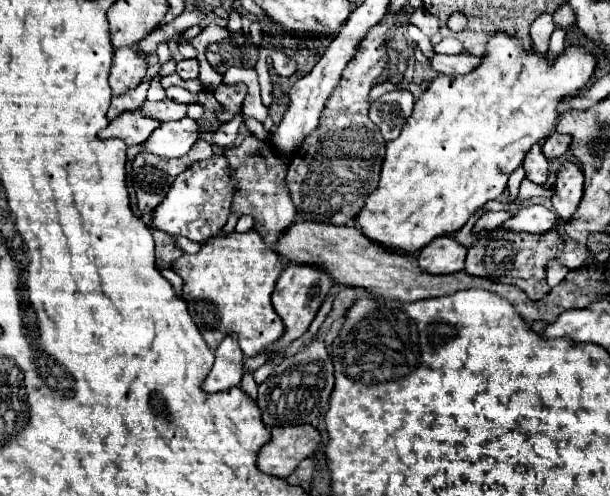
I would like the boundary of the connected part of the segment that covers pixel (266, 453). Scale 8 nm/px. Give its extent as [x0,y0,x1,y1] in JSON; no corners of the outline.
[256,424,320,476]

